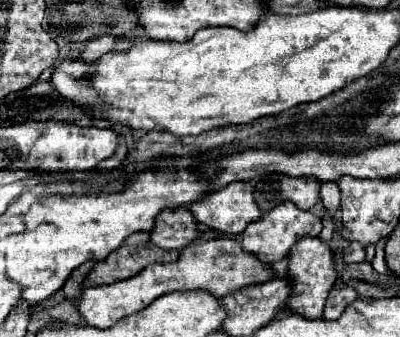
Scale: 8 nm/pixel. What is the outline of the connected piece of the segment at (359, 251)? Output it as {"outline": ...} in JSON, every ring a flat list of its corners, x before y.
{"outline":[[349,242,349,246,343,250,345,262,363,262,365,260,365,248,359,242]]}

